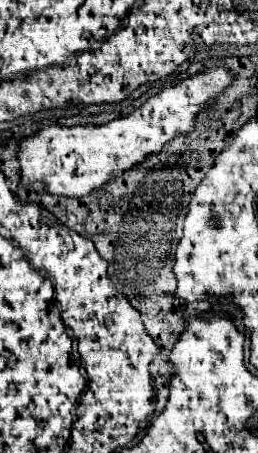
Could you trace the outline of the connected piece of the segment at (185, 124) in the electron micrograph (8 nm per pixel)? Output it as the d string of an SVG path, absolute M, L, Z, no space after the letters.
M224 66L212 68L214 82L204 82L202 74L186 78L172 88L166 88L146 100L130 116L110 120L102 126L44 126L36 134L20 140L18 162L22 186L44 182L44 190L56 196L82 198L104 188L116 176L140 166L150 154L158 154L164 144L170 144L176 136L188 136L198 114L210 106L230 86L230 74Z

